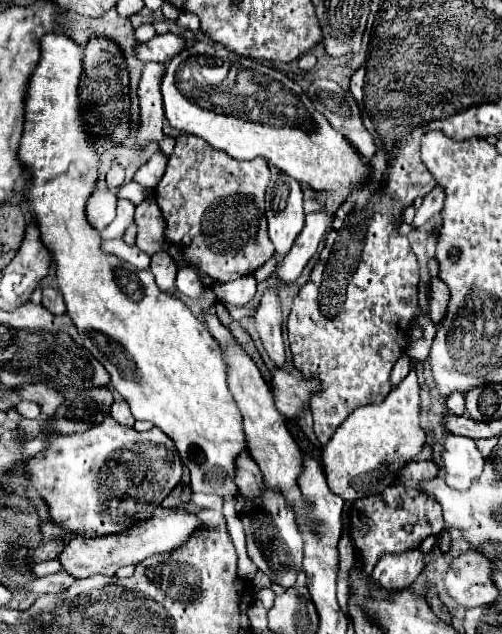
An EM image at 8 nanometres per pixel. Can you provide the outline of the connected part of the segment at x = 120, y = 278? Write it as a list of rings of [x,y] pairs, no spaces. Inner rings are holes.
[[[64,32],[44,34],[38,46],[40,60],[32,72],[34,76],[30,76],[26,84],[24,134],[18,144],[18,160],[30,176],[30,184],[24,190],[26,208],[38,224],[42,244],[52,254],[56,282],[64,296],[68,314],[88,352],[110,372],[110,386],[128,402],[134,418],[154,422],[154,426],[174,440],[182,462],[190,470],[192,490],[222,496],[224,508],[230,512],[234,508],[232,494],[238,494],[238,488],[234,488],[232,482],[234,456],[246,450],[246,440],[240,426],[240,412],[226,388],[226,368],[220,356],[220,346],[178,296],[156,286],[150,270],[128,268],[124,260],[102,250],[100,232],[92,228],[86,216],[86,202],[96,188],[100,172],[100,150],[98,144],[88,138],[88,126],[82,120],[78,106],[84,52],[76,40]]]

